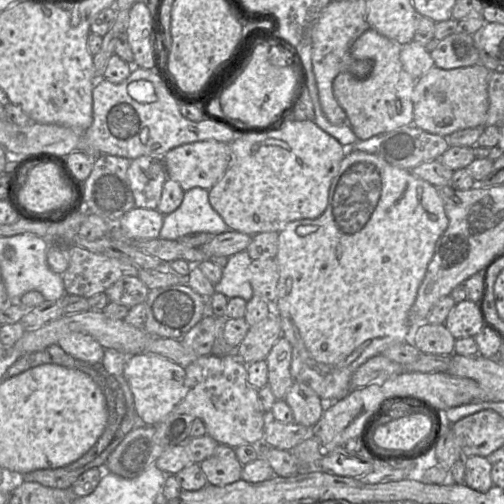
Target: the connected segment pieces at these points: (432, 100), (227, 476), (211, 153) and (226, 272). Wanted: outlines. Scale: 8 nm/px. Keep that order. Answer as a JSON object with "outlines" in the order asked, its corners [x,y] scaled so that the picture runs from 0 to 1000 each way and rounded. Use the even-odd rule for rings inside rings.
{"outlines":[[[[954,125],[901,137],[877,137],[861,129],[823,163],[817,183],[817,246],[873,270],[891,270],[923,254],[956,256],[970,210],[970,149],[972,139]]],[[[435,881],[423,903],[397,919],[413,960],[446,964],[478,950],[482,923],[470,911],[464,889]]],[[[405,278],[347,292],[321,312],[331,353],[355,363],[365,379],[385,371],[417,377],[440,355],[460,323],[456,284],[427,278]]],[[[482,496],[452,510],[442,530],[438,556],[425,565],[427,577],[440,581],[454,593],[478,589],[492,597],[504,579],[496,562],[498,512],[490,496]]]]}

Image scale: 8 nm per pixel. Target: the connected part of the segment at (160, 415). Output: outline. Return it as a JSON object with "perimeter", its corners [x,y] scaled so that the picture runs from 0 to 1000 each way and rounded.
{"perimeter":[[[280,698],[252,706],[248,748],[260,770],[274,837],[308,843],[329,827],[369,784],[365,728],[306,700]]]}

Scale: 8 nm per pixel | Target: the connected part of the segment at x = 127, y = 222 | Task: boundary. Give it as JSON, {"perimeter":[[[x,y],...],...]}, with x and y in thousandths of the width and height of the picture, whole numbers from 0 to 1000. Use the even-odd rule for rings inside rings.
{"perimeter":[[[266,409],[234,437],[234,448],[258,476],[304,474],[315,470],[323,433],[312,415]]]}

